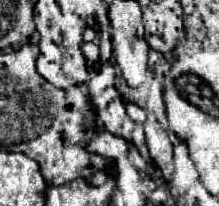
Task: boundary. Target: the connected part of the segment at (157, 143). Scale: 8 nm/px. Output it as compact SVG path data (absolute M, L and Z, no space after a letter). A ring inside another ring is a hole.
M147 118L143 122L143 130L149 158L161 168L165 180L169 180L173 174L173 144L167 138L167 128L157 118Z

